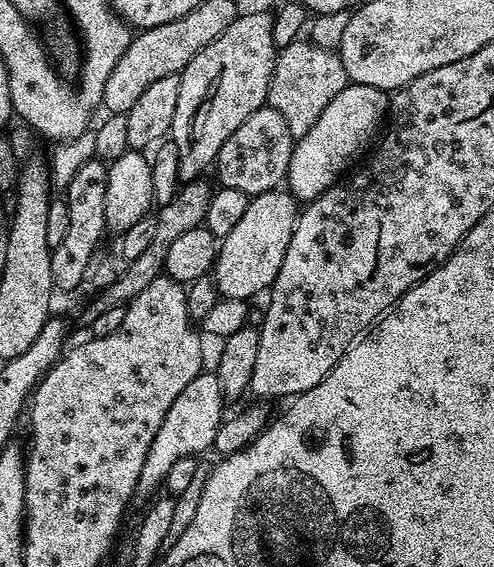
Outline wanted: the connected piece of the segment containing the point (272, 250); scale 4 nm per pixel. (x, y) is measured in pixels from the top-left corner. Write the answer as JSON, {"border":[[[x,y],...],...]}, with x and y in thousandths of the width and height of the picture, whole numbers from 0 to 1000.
{"border":[[[579,333],[520,342],[502,354],[496,381],[443,427],[431,489],[449,524],[508,529],[530,511],[532,517],[547,513],[561,480],[569,480],[569,459],[577,459],[577,437],[585,437],[599,383],[601,351]]]}

